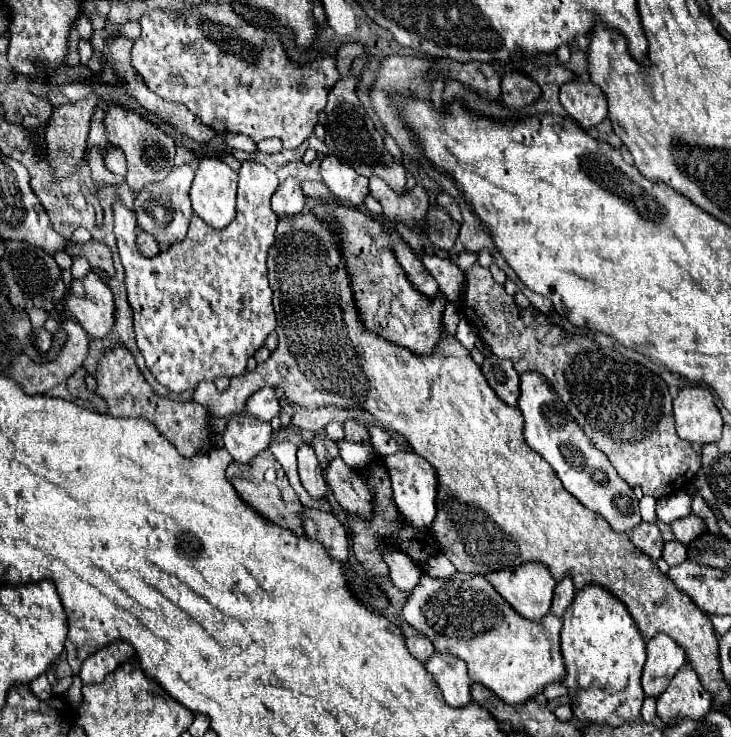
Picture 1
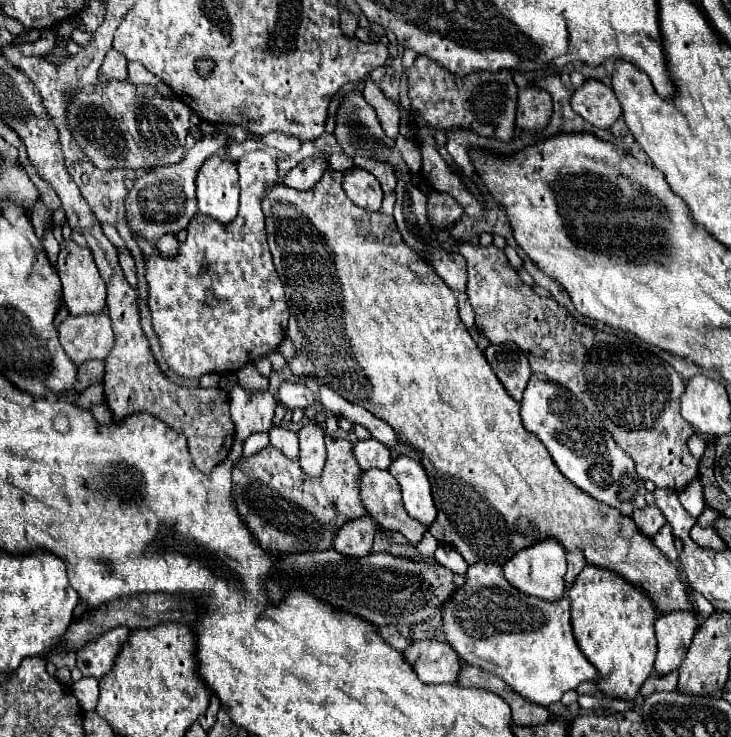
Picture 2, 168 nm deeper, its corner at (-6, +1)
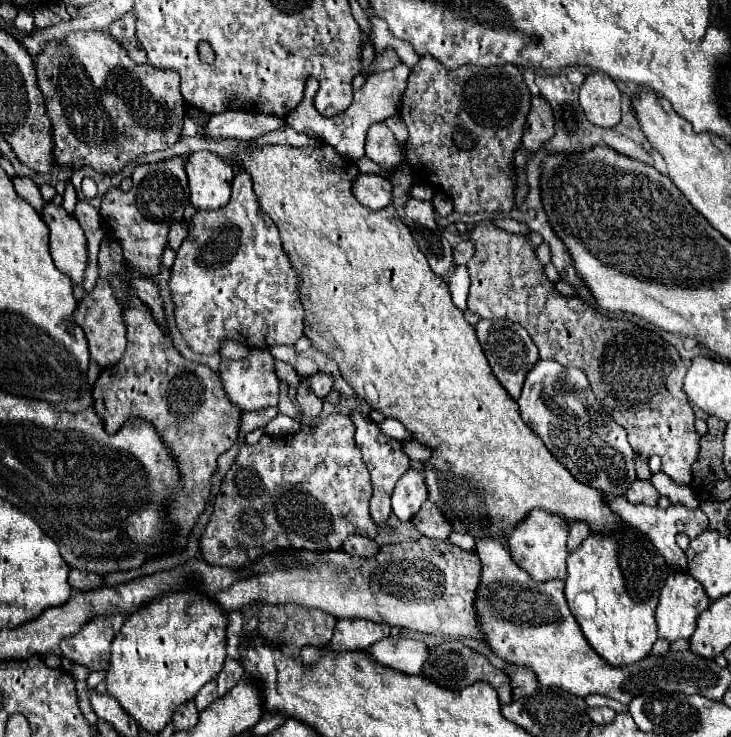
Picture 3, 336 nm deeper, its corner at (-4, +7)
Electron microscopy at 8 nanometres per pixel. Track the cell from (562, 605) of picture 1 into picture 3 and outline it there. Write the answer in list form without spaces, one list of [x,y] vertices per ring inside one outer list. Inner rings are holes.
[[[575,520],[575,522],[571,524],[571,528],[569,528],[569,540],[567,540],[569,550],[575,550],[575,548],[589,536],[589,532],[591,532],[589,524],[585,524],[585,522],[581,522],[581,520]]]

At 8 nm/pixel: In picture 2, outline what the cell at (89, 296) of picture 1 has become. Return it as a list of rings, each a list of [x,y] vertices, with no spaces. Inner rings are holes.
[[[65,242],[65,246],[59,252],[59,262],[57,262],[57,270],[59,270],[59,278],[61,278],[61,286],[65,290],[63,302],[67,306],[69,316],[81,316],[81,314],[101,314],[105,312],[107,306],[107,286],[93,262],[91,250],[87,248],[79,248],[75,242]]]

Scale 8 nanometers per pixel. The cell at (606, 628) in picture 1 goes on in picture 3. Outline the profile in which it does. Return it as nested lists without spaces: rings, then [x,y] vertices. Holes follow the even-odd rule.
[[[621,524],[611,534],[595,534],[591,532],[581,546],[577,546],[567,556],[567,578],[565,578],[565,596],[573,616],[577,618],[587,642],[593,650],[611,666],[627,666],[631,662],[643,660],[655,640],[657,640],[657,622],[655,608],[659,602],[659,592],[669,576],[671,568],[659,550],[651,544],[651,540],[629,524]]]

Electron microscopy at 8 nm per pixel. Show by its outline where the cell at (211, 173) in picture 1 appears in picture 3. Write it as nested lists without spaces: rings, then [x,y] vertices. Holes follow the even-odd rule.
[[[191,152],[185,162],[191,204],[199,210],[219,210],[229,202],[235,170],[211,152]]]

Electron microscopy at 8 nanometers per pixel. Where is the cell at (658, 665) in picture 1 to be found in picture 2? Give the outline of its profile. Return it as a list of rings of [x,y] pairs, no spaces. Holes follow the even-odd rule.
[[[687,610],[663,614],[657,618],[655,636],[659,652],[655,660],[655,676],[667,676],[681,666],[695,630],[697,616]]]

